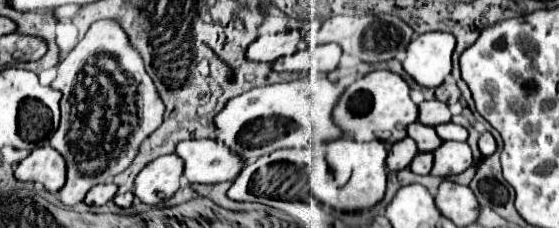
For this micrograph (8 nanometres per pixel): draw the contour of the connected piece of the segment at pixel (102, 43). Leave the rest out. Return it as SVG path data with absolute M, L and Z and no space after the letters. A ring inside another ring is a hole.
M116 18L98 20L90 26L86 36L76 44L76 48L58 64L58 74L52 82L52 88L62 92L60 100L60 126L50 138L50 146L58 150L66 160L66 184L58 192L62 204L74 206L84 200L88 190L96 184L112 182L112 178L124 172L138 154L138 148L146 136L150 136L164 118L164 104L160 94L150 80L140 52L132 46L126 30ZM94 54L112 54L118 58L120 68L132 76L136 82L136 108L138 120L124 122L120 118L122 92L114 78L100 70L96 64L90 64L88 58Z

